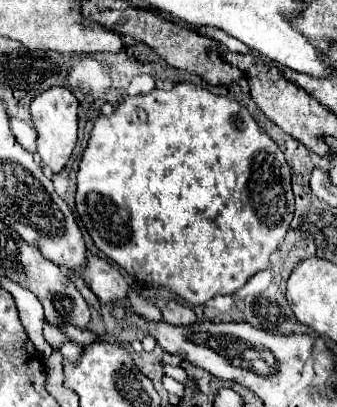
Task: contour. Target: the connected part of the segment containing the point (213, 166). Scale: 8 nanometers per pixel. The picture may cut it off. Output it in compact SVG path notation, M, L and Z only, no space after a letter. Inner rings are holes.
M178 83L168 91L154 89L152 93L146 93L146 95L126 97L110 115L100 115L94 121L94 127L88 139L88 147L82 155L80 169L76 175L76 211L86 231L90 233L94 245L110 261L118 263L122 269L132 273L136 281L150 283L154 287L164 287L192 305L202 305L204 301L216 295L232 295L248 281L248 277L268 267L270 255L282 243L288 231L288 225L292 221L294 195L290 187L290 167L284 159L284 153L268 137L268 133L260 125L254 123L246 107L242 107L234 99L212 95L204 87L198 87L192 83Z

